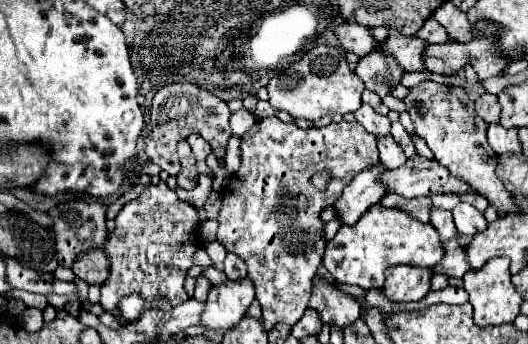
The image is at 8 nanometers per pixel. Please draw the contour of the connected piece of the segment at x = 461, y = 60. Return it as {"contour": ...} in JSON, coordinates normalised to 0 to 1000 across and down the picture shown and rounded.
{"contour":[[[936,110],[894,116],[886,128],[807,128],[799,169],[807,198],[826,215],[864,215],[875,192],[894,186],[913,233],[943,221],[962,186],[947,169],[947,134],[936,128]]]}

